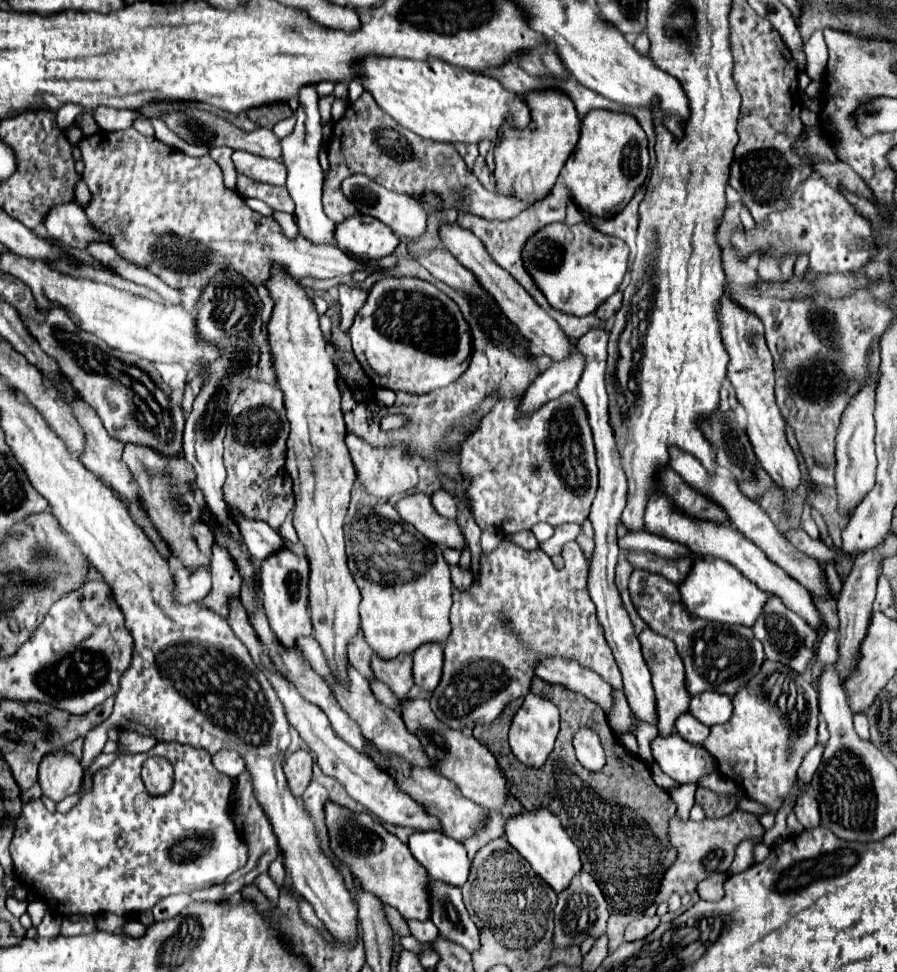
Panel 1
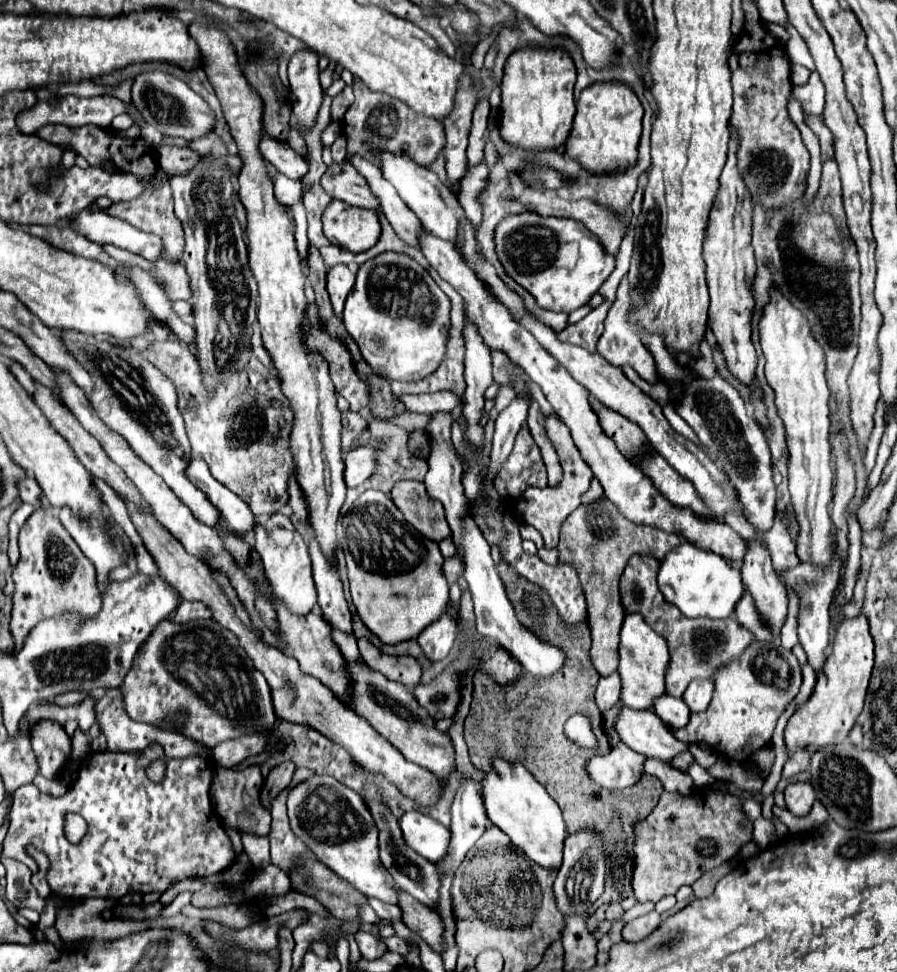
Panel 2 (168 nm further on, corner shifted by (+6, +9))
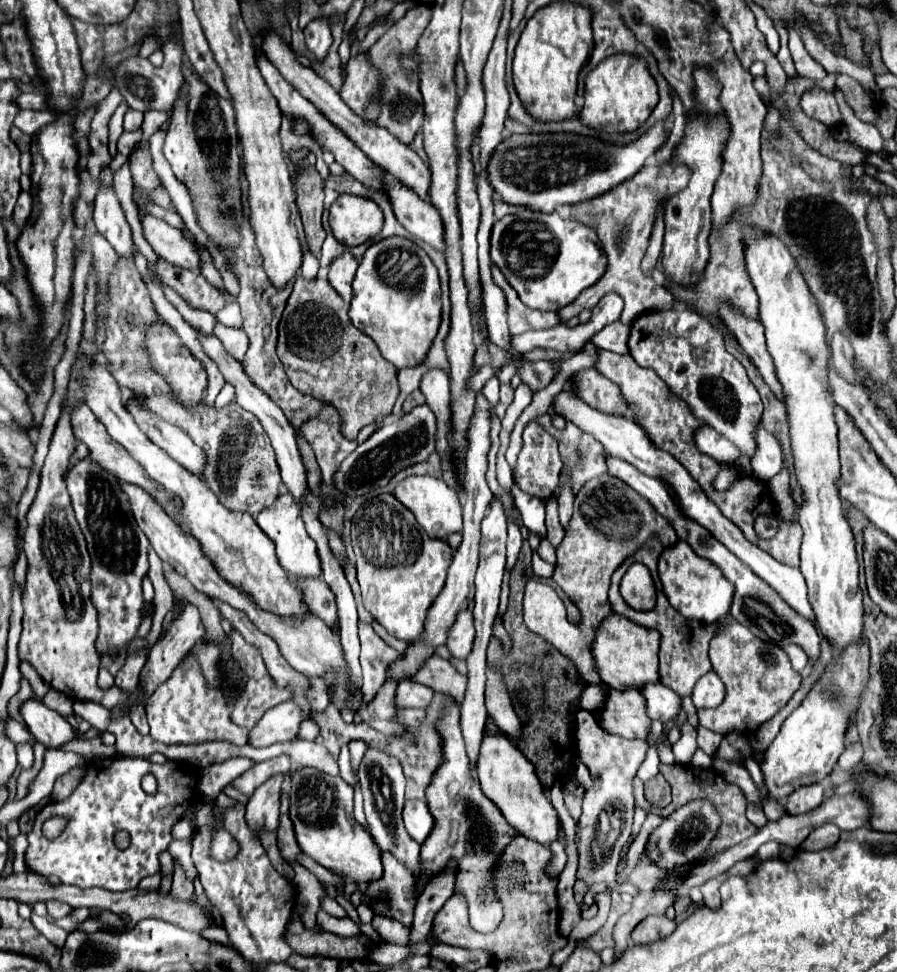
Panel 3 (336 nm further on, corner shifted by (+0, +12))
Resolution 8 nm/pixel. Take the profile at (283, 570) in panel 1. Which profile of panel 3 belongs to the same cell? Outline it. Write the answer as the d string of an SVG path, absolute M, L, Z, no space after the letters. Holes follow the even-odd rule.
M282 492L272 506L264 508L258 518L258 526L264 530L264 534L276 544L276 554L280 560L280 566L292 574L294 578L308 578L308 576L320 576L320 558L316 554L316 542L308 536L304 530L304 522L300 518L300 504L292 498L290 492Z

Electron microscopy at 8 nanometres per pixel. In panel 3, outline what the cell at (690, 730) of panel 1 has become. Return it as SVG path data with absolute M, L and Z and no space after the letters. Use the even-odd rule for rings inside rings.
M656 682L656 684L648 684L642 690L644 698L646 698L646 706L648 706L648 716L652 720L660 720L660 722L668 722L672 720L678 710L680 710L680 696L672 690L668 690L664 684Z

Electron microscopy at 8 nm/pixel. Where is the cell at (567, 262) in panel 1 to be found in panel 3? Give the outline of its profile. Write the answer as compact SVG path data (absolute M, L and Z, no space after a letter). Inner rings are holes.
M518 210L514 214L504 216L502 220L492 226L490 236L490 258L500 268L508 284L518 292L520 300L534 310L560 310L568 304L572 304L582 290L596 284L598 278L606 272L606 254L600 248L600 244L582 238L580 240L580 222L574 220L562 220L556 212L544 214L544 212L530 212L530 210Z

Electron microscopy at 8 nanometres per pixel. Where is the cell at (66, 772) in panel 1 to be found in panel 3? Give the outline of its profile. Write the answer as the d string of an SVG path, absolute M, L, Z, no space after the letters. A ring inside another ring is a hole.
M38 698L24 700L20 706L22 720L26 722L28 730L42 742L46 748L58 748L74 738L72 726L64 720L64 716L56 714L48 706L44 706Z

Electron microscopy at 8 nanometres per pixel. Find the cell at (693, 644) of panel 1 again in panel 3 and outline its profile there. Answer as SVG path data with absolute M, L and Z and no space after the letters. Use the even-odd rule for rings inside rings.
M648 538L648 542L644 542L644 546L640 546L640 550L636 550L630 558L626 558L618 568L616 572L612 574L612 582L610 582L610 592L608 592L608 600L610 600L610 606L612 606L612 612L636 622L636 624L644 624L648 628L656 628L662 636L662 646L660 646L660 676L662 676L662 684L672 688L676 694L680 696L690 696L692 690L694 690L694 684L698 682L700 676L704 676L706 672L712 670L710 666L710 658L708 658L708 644L710 640L716 636L718 632L718 622L712 622L712 624L700 624L700 622L690 622L686 620L682 614L678 614L668 598L664 596L662 592L662 586L660 586L660 580L658 580L658 572L656 572L656 564L658 564L658 556L662 554L664 546L658 538ZM632 562L642 562L648 566L650 574L654 576L654 584L656 584L656 590L658 590L658 602L656 606L650 610L650 612L638 612L638 610L632 610L630 606L624 606L624 598L620 596L620 580L626 572L626 568L632 564Z

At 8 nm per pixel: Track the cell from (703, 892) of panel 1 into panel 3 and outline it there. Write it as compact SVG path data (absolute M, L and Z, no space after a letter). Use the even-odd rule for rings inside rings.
M724 876L712 878L712 880L708 880L708 882L700 888L702 894L704 894L704 904L706 904L708 908L712 908L712 910L716 910L716 908L720 906L720 892L718 892L718 888L720 888L722 882L724 882Z

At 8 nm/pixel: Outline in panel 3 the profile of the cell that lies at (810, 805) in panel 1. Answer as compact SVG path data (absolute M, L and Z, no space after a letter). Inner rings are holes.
M812 784L812 786L804 786L798 788L796 792L792 792L788 796L788 804L786 804L786 812L796 816L796 814L804 814L808 810L814 810L816 806L820 806L824 800L824 790L820 784Z

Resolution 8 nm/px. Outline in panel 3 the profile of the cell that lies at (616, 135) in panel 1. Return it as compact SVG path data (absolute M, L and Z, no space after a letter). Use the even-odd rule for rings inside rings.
M616 54L616 58L604 58L592 74L584 78L584 108L580 118L584 124L604 124L604 132L632 132L640 128L658 104L658 86L652 78L644 58L632 54Z

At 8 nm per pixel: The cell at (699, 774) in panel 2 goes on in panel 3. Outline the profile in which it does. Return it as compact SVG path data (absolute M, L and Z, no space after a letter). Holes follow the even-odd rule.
M676 722L680 730L678 742L672 744L672 752L678 764L690 764L690 758L696 750L696 728L690 722Z

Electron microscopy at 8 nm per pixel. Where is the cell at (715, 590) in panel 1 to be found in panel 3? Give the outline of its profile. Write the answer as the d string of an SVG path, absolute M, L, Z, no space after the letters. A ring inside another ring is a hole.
M678 540L674 546L664 548L664 552L658 558L658 574L666 598L684 618L716 622L730 611L734 586L724 578L722 570L716 564L696 556L684 540Z

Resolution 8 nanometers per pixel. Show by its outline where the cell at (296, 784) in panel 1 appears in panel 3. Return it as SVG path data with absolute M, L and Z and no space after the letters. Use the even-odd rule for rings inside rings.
M284 776L268 778L260 788L254 790L246 804L248 828L258 836L260 830L278 828L278 808L280 808L280 786Z

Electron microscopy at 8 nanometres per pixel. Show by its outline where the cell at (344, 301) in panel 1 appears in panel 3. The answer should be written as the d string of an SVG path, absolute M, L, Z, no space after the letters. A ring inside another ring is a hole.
M344 252L330 264L328 282L344 298L344 302L350 302L352 298L352 280L354 280L356 268L358 268L358 260L350 252Z

